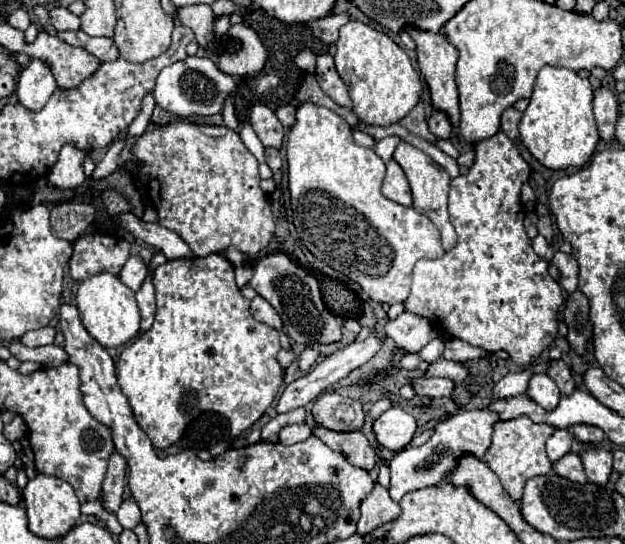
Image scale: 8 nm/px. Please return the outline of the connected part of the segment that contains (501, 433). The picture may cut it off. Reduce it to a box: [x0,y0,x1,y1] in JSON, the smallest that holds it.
[484,415,556,501]

